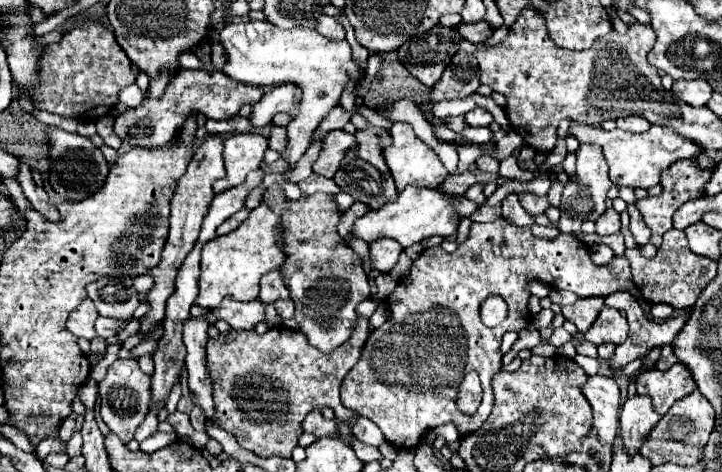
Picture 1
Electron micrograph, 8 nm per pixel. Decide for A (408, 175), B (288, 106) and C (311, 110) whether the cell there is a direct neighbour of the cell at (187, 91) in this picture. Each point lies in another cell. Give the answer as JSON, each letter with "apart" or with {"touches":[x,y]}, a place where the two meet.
{"A":"apart","B":{"touches":[260,98]},"C":{"touches":[242,82]}}

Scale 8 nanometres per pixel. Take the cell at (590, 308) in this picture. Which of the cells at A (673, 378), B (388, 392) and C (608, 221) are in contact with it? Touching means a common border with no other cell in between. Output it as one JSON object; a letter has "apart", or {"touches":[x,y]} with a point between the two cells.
{"A":"apart","B":{"touches":[591,296]},"C":"apart"}

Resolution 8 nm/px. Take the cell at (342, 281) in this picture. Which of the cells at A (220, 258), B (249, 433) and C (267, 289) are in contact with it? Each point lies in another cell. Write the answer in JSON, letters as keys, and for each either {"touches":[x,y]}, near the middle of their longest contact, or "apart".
{"A":{"touches":[281,232]},"B":{"touches":[332,350]},"C":{"touches":[284,283]}}

